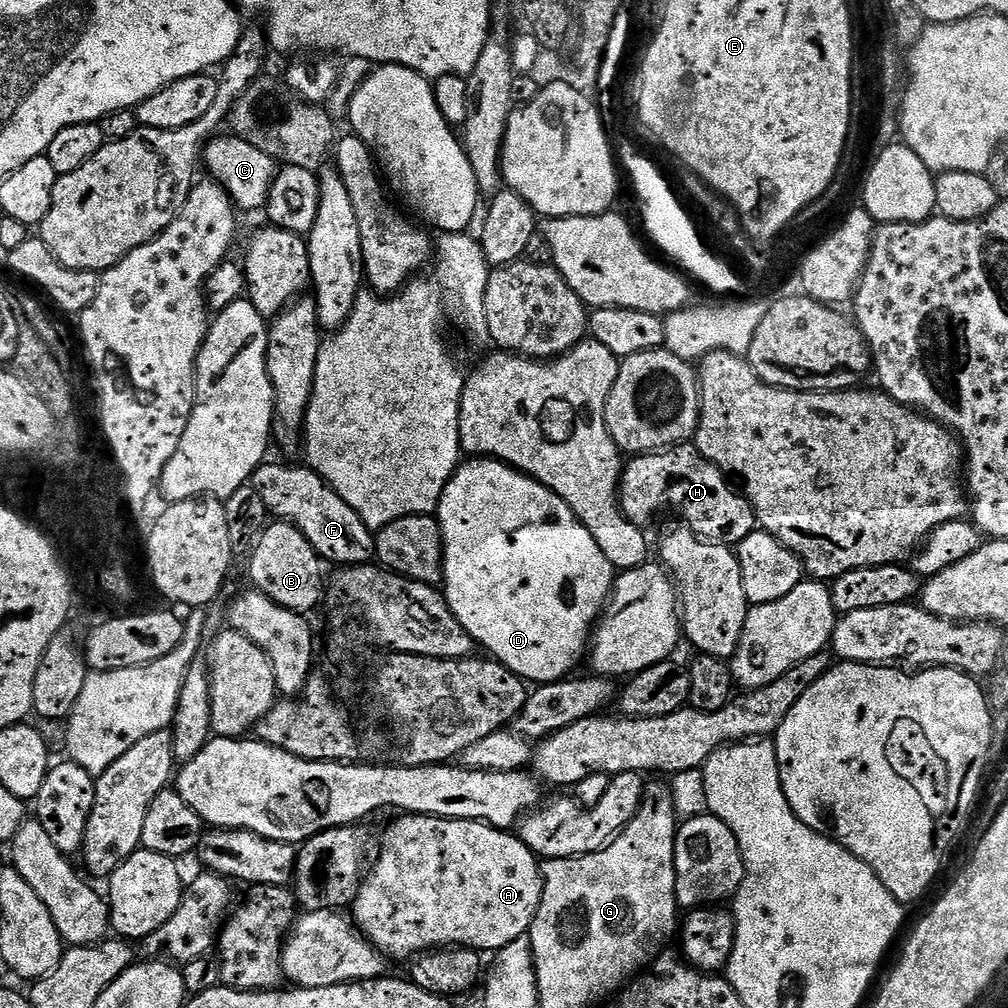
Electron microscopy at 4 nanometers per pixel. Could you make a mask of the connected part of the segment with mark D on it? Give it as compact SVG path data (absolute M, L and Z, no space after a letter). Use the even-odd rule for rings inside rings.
M472 458L461 463L442 494L438 519L444 543L444 578L442 581L444 600L450 606L454 618L458 618L458 622L462 622L466 634L470 634L470 638L475 640L481 649L485 648L488 651L485 653L491 659L506 665L515 676L525 682L533 680L531 683L539 686L553 684L555 680L571 677L577 671L577 669L575 670L576 663L583 656L585 659L586 653L589 651L590 641L594 636L594 625L599 621L608 603L614 583L612 563L610 558L606 558L606 554L602 554L602 550L598 547L597 533L586 530L586 526L582 526L582 522L573 514L570 506L566 506L566 502L562 502L562 498L558 498L558 494L554 494L549 488L542 486L537 480L533 480L531 476L516 471L509 464L503 464L502 461L491 458Z

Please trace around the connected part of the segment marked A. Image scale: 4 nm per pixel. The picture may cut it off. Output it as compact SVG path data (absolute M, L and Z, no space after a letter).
M400 814L395 818L397 820L385 830L384 837L380 840L380 853L377 854L376 861L373 864L371 861L366 875L360 881L360 893L356 895L356 901L350 905L351 919L360 929L360 933L375 946L381 956L389 961L405 960L408 962L423 953L449 946L474 948L481 954L487 954L487 952L495 954L510 942L517 940L518 937L529 935L542 898L544 877L538 857L520 841L519 835L508 830L493 828L491 824L483 824L480 820L447 820L445 816L414 816L411 814Z

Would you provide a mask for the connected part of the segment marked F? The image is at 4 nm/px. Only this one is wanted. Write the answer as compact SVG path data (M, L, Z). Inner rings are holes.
M265 462L252 475L250 487L258 490L269 513L281 521L295 521L295 516L304 508L302 527L306 542L314 546L321 561L328 563L329 560L332 566L351 566L366 564L373 559L376 551L373 529L365 526L356 511L342 502L342 498L338 498L336 491L313 468L291 468L288 464Z

